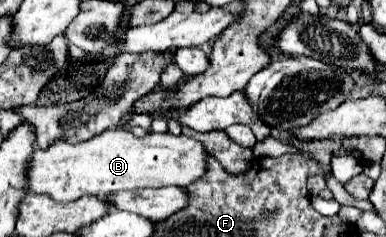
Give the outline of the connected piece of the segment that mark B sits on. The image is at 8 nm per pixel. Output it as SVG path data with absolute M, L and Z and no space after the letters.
M106 130L104 134L94 136L88 142L80 144L70 144L70 142L54 142L48 150L36 150L32 160L30 160L30 192L38 194L50 194L56 202L72 202L78 200L80 196L108 196L108 192L118 192L118 190L136 190L136 188L162 188L162 186L188 186L204 172L208 170L208 156L210 152L206 146L196 140L188 138L184 134L174 136L170 132L162 134L146 134L144 138L136 138L132 132L126 130Z

